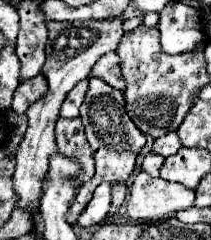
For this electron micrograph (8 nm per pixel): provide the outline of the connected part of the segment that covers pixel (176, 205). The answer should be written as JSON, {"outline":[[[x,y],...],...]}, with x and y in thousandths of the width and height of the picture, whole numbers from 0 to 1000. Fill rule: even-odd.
{"outline":[[[659,717],[621,775],[602,892],[630,917],[744,925],[829,900],[839,875],[915,858],[915,842],[924,792],[773,742],[716,742],[697,717]]]}

